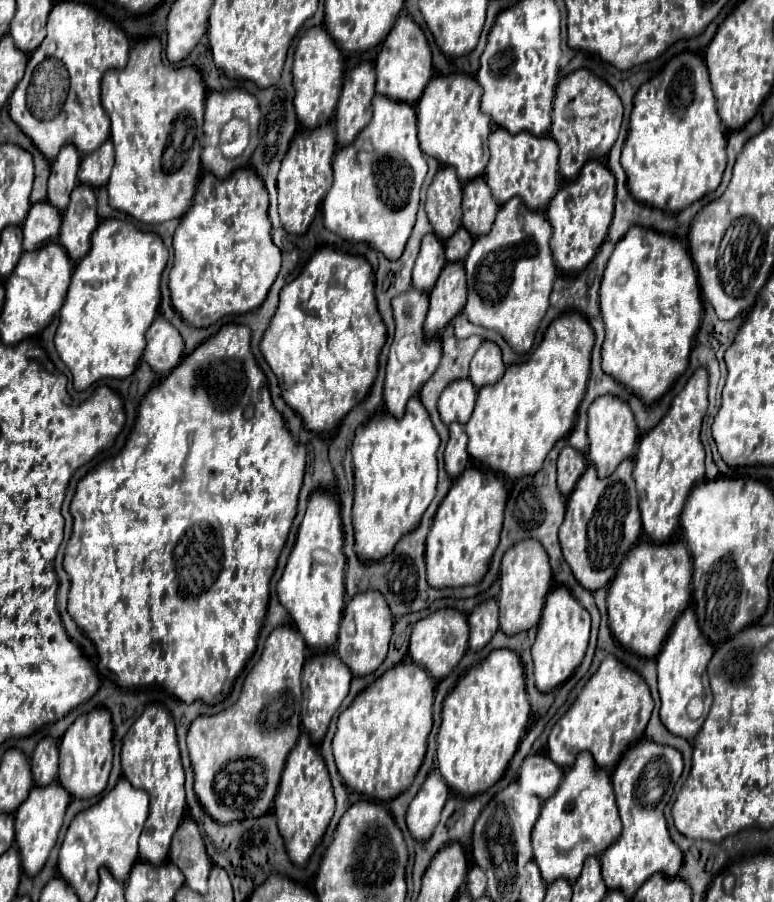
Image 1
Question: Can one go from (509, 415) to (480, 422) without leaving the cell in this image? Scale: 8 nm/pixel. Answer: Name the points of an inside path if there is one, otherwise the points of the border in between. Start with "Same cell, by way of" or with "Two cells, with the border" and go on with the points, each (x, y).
Same cell, by way of (494, 417)

